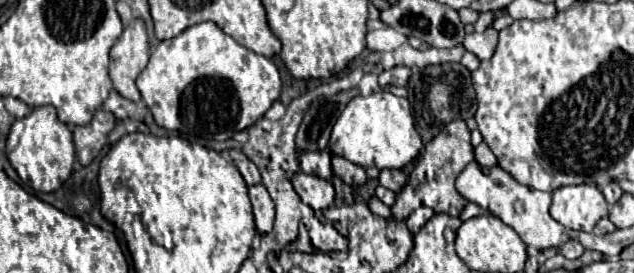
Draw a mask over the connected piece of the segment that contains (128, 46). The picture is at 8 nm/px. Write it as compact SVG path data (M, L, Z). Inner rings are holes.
M133 18L109 52L109 76L113 80L113 88L121 92L121 96L139 102L141 94L135 86L135 78L143 72L147 62L149 42L145 22L141 18Z

